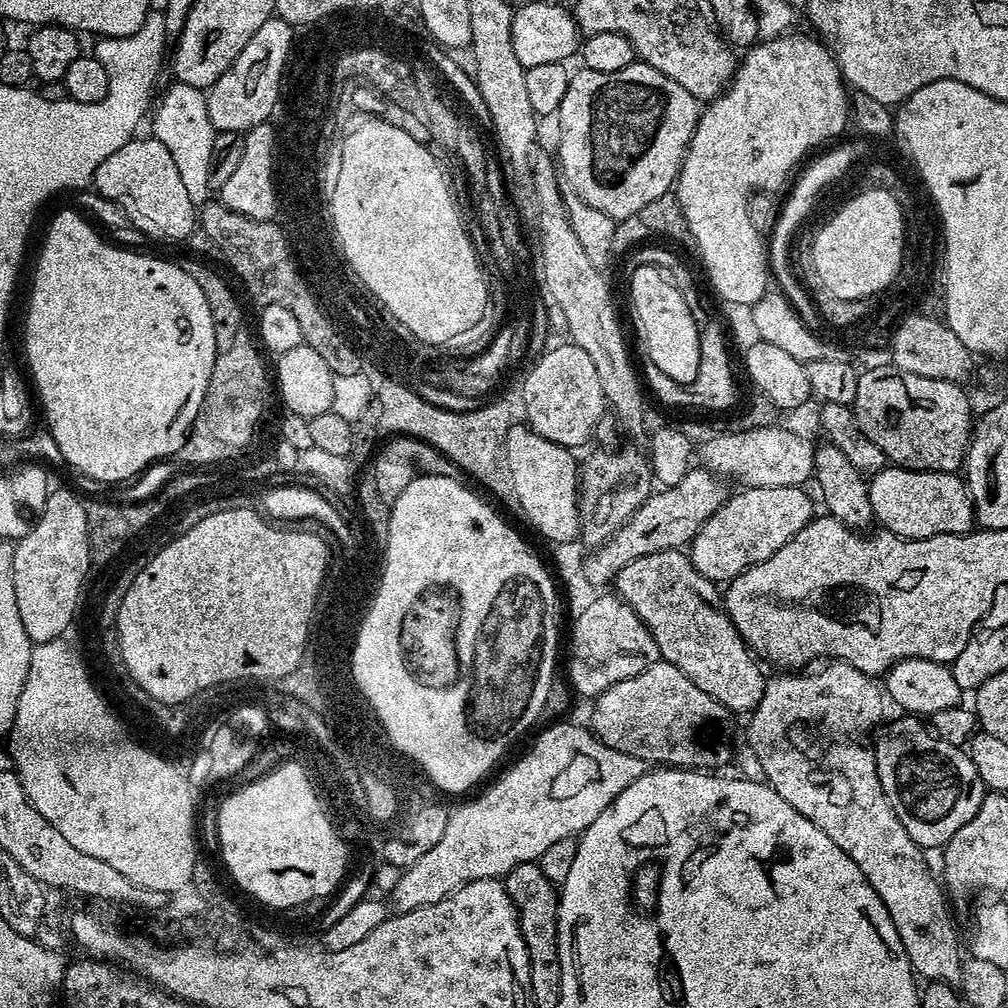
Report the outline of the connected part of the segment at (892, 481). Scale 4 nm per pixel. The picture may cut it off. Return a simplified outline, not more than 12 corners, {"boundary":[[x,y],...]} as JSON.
{"boundary":[[885,466],[868,480],[875,523],[907,540],[973,531],[954,472]]}

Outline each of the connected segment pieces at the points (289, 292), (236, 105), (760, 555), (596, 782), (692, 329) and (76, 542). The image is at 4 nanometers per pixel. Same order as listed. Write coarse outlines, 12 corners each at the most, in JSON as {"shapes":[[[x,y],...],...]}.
{"shapes":[[[225,204],[199,227],[257,305],[286,306],[333,376],[348,374],[324,324],[268,220]],[[269,18],[207,89],[217,132],[273,115],[293,25]],[[741,487],[697,530],[713,582],[766,562],[814,519],[803,487]],[[549,723],[449,811],[396,912],[579,837],[646,761]],[[654,266],[630,273],[644,356],[689,384],[701,325]],[[49,491],[15,545],[22,630],[63,634],[85,566],[85,501]]]}

